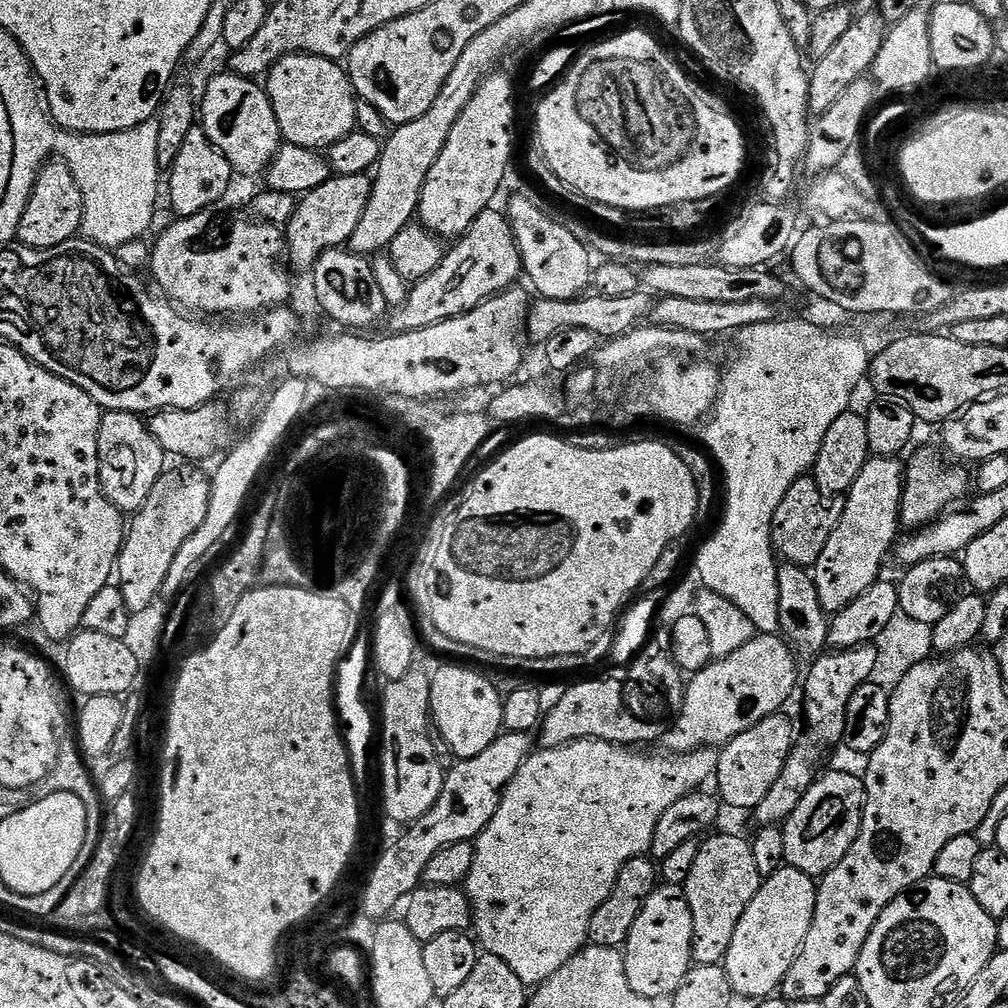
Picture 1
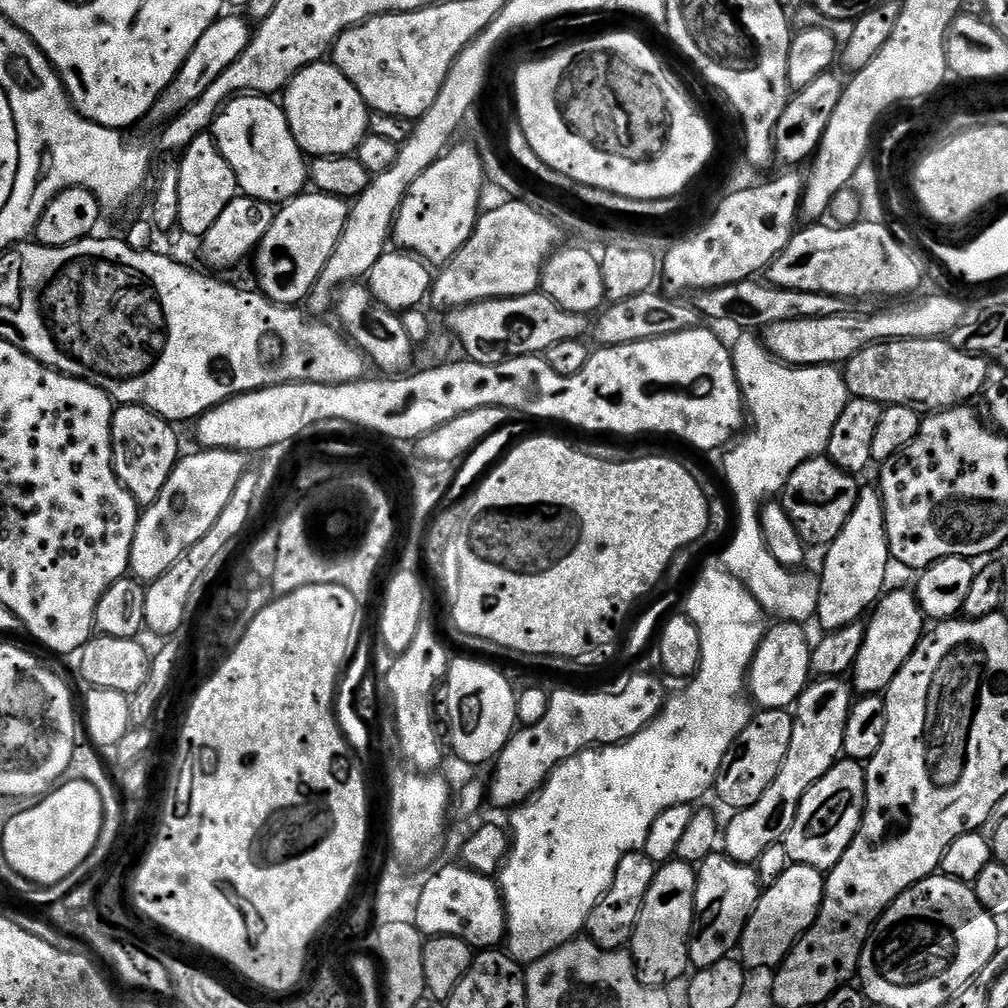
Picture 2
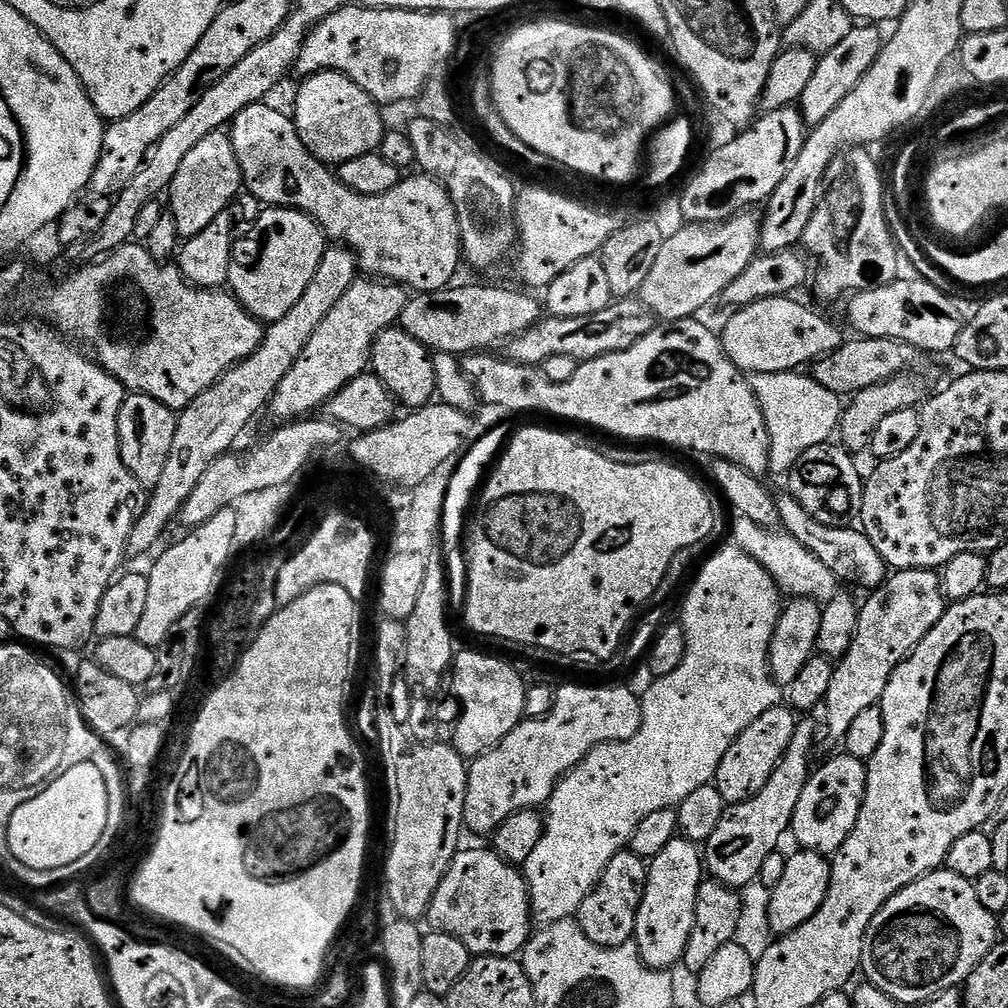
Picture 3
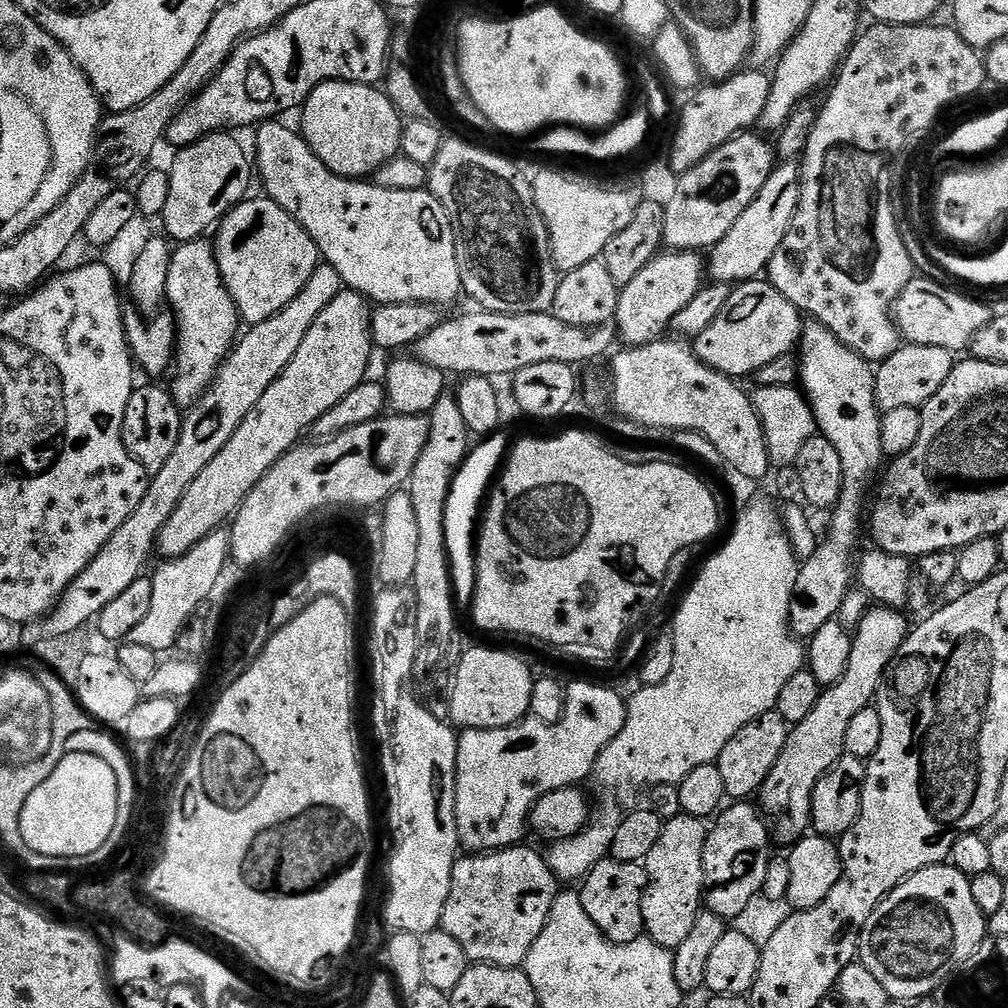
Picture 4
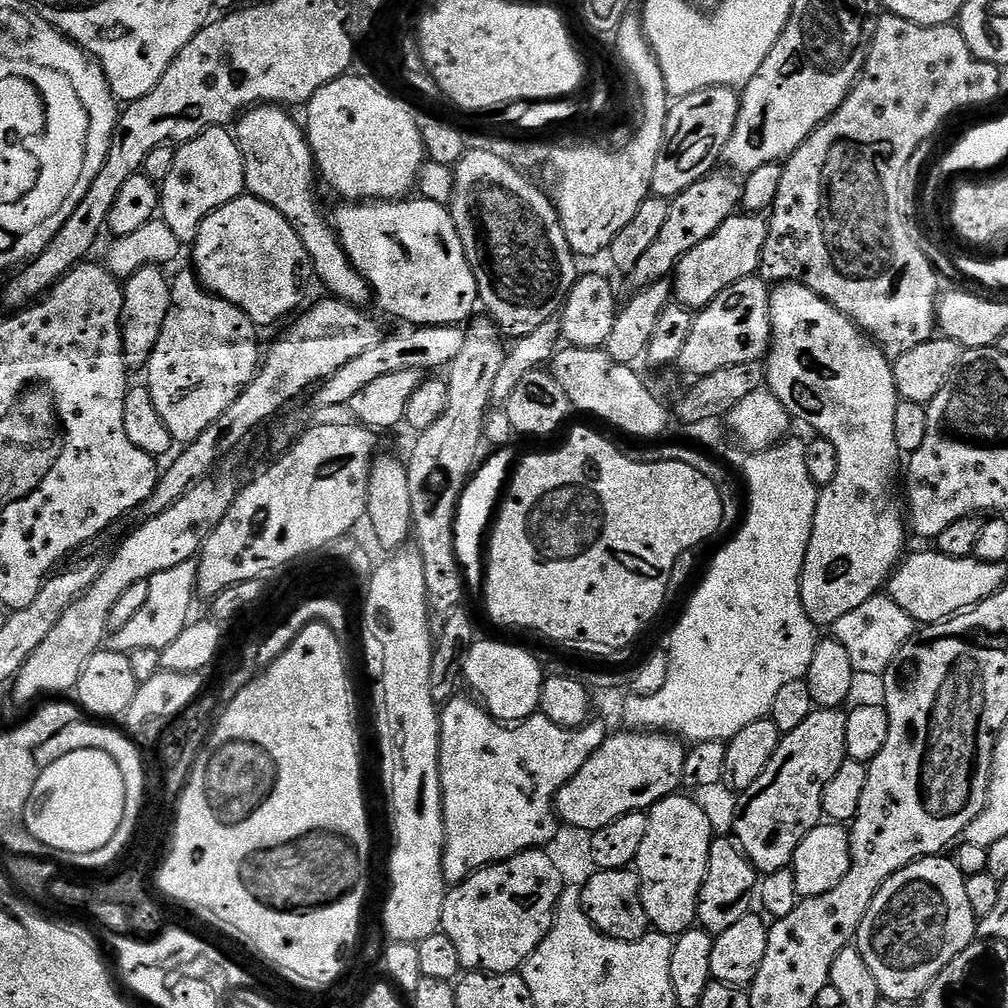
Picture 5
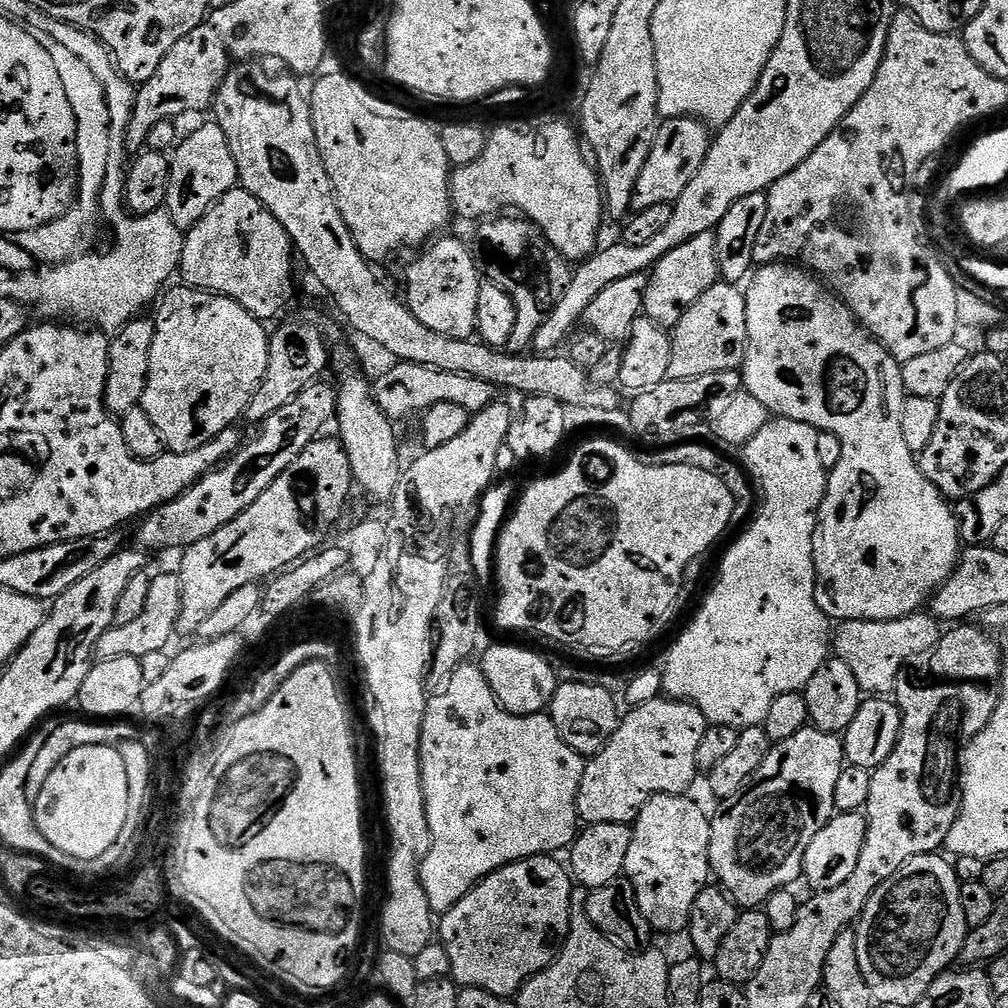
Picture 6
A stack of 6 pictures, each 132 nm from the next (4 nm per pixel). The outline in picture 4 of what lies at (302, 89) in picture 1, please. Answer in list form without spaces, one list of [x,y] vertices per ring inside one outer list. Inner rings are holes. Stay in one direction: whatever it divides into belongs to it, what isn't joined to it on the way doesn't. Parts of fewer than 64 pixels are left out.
[[[331,80],[318,86],[302,106],[304,141],[334,174],[368,178],[400,150],[402,116],[384,90],[371,84]]]

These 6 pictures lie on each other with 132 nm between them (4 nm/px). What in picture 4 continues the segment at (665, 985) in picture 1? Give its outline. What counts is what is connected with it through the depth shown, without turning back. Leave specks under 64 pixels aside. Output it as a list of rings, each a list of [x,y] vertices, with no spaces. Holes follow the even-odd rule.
[[[676,814],[673,820],[664,820],[662,838],[658,838],[654,850],[650,850],[646,861],[648,885],[642,898],[642,918],[647,939],[658,942],[658,946],[675,950],[690,934],[694,918],[702,910],[704,899],[704,871],[702,854],[706,846],[708,828],[705,821]]]

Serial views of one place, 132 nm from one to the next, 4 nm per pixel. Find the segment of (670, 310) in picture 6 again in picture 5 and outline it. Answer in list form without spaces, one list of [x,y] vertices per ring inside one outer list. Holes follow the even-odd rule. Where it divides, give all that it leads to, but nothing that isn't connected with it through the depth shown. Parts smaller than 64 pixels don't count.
[[[760,214],[732,216],[718,231],[694,246],[676,264],[674,273],[674,300],[689,310],[705,308],[722,290],[734,286],[734,282],[759,273],[760,263],[768,237],[769,221]]]

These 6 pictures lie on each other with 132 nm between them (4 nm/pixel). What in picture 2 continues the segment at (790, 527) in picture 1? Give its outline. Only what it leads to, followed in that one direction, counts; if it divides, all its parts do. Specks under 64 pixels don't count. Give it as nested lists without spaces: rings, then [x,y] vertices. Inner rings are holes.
[[[827,455],[815,456],[798,466],[786,482],[782,493],[782,503],[786,514],[796,523],[798,534],[809,545],[827,546],[842,534],[842,526],[850,518],[860,496],[861,485],[856,484],[857,477],[843,472]]]

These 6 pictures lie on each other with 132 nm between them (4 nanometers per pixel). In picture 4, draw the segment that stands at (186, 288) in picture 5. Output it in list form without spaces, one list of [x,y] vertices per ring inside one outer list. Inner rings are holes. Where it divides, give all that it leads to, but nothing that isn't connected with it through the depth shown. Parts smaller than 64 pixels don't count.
[[[208,238],[199,240],[185,240],[175,245],[170,262],[170,275],[166,278],[166,290],[168,291],[167,303],[172,304],[170,309],[176,326],[176,347],[174,349],[174,372],[176,377],[170,383],[170,391],[176,400],[176,405],[181,410],[193,408],[196,401],[212,387],[212,381],[224,360],[231,355],[236,347],[238,337],[242,332],[242,317],[236,308],[234,298],[224,285],[224,279],[220,273],[220,267],[216,261],[216,249],[213,241]]]

